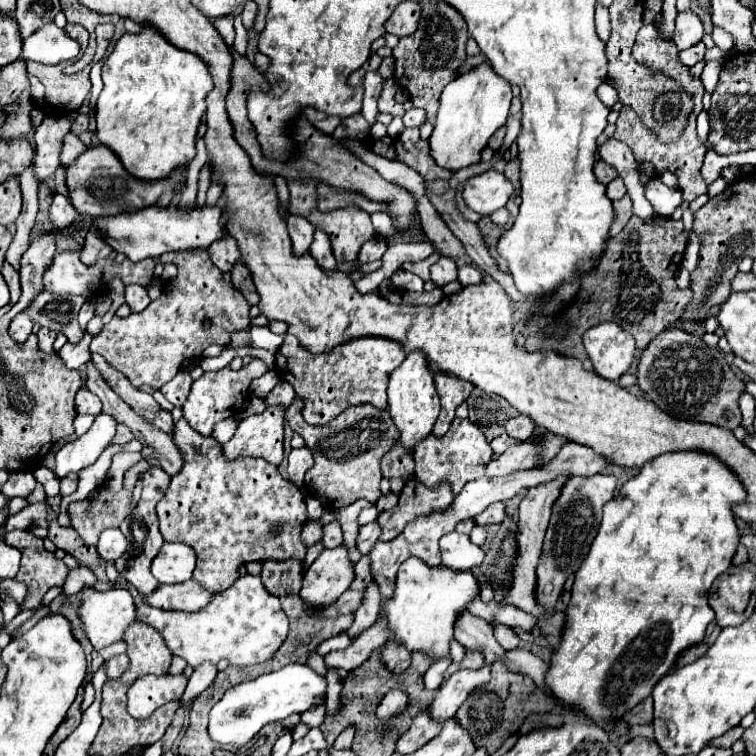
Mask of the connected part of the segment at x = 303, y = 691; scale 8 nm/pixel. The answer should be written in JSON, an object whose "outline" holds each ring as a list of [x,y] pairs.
{"outline":[[[287,664],[285,668],[263,674],[251,682],[237,684],[209,712],[209,736],[221,746],[243,748],[265,724],[283,720],[291,714],[301,714],[313,706],[321,706],[327,694],[325,676],[317,674],[307,664]]]}

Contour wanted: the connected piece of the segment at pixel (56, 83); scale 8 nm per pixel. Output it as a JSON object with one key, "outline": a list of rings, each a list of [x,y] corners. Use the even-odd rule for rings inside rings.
{"outline":[[[27,62],[27,68],[31,70],[31,74],[37,76],[39,82],[45,86],[45,102],[57,110],[73,112],[83,104],[85,96],[91,90],[91,82],[89,82],[91,66],[83,68],[73,76],[63,74],[65,66],[69,64],[45,66],[39,62]]]}

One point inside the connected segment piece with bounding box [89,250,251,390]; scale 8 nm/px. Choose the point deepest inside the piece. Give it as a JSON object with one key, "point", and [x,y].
{"point":[149,348]}

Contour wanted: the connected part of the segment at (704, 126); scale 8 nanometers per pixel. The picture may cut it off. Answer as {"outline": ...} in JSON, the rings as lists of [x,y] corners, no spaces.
{"outline":[[[701,112],[697,116],[697,136],[699,136],[699,142],[707,142],[707,136],[709,136],[709,116],[707,112]]]}

